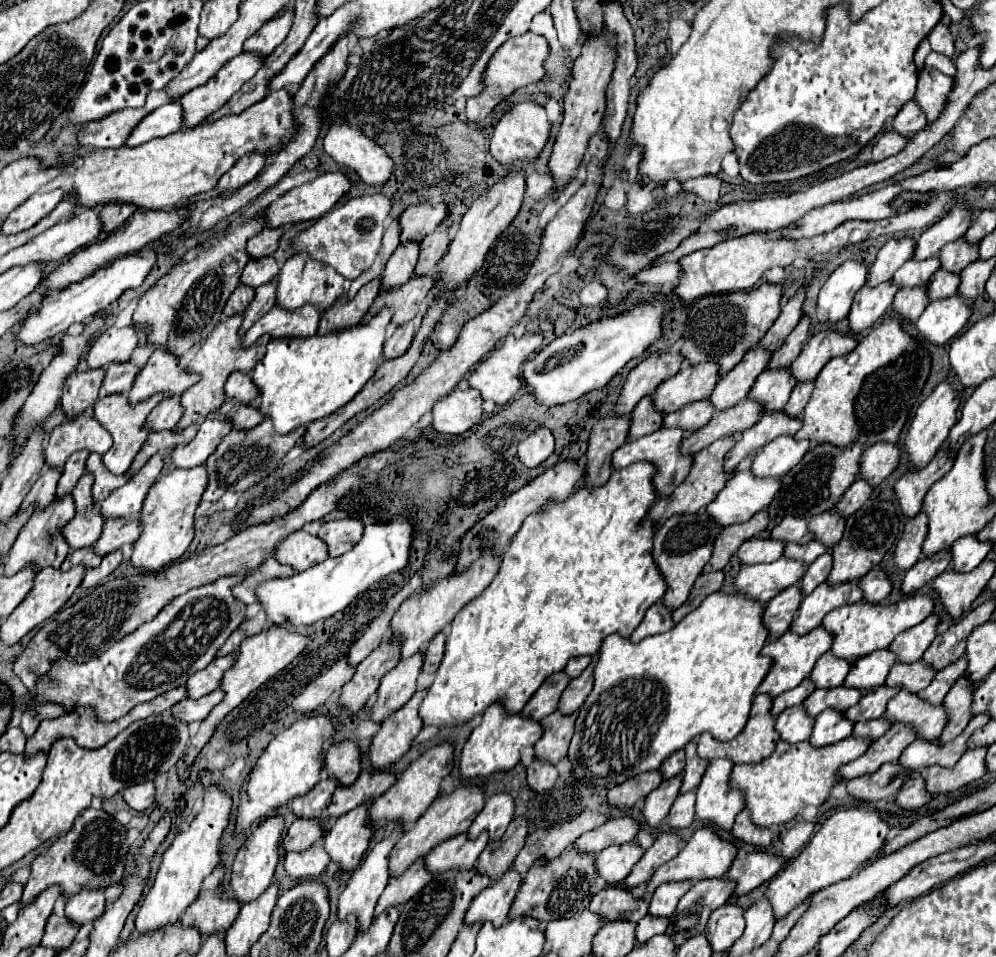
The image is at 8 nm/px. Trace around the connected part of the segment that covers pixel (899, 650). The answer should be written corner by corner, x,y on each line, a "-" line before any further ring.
928,616
924,622
920,622
912,630
906,630
904,634
900,634
900,638
896,638
888,646
888,650
892,650
896,654
898,662
908,664
908,662
920,660
936,636
936,624
938,624
938,618

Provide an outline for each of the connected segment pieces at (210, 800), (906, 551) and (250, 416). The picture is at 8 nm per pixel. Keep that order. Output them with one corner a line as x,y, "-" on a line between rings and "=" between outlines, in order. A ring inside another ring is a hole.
210,786
204,796
204,808
200,814
192,820
188,830
182,830
170,848
162,856
162,864
156,872
154,884
150,892
146,894
140,912
136,916
136,930
140,934
154,932
172,924
180,922
182,912
198,898
200,894
200,884
202,880
216,868
218,864
218,842
222,836
222,830
228,826
228,816
230,816
230,806
232,800
226,792
220,788
=
922,512
916,518
910,518
906,522
902,538
898,540
896,550
894,550
894,564
898,570
906,572
908,568
912,568
920,560
926,530
928,530
928,520
924,518
=
224,402
222,416
238,430
250,430
264,420
254,406
236,406
236,402

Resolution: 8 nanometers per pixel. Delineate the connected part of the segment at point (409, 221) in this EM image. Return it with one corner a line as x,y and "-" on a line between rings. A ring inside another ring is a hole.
408,206
408,210
402,212
400,220
400,242
422,242
428,234
432,234
442,220
446,218
448,208
446,206

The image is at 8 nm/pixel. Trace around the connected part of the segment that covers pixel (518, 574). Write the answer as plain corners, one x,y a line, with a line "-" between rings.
636,462
630,464
628,468
622,470
614,470
610,480
600,486
600,488
580,488
576,492
572,492
564,502
550,502
542,514
534,514
528,516
522,524
522,528
516,532
514,540
510,542
506,554
502,556
502,564
498,574
494,576
492,584
476,598
472,600
468,606
464,606
464,610
460,610
460,614
456,614
456,618
450,624
450,632
446,636
446,652
442,658
440,668
436,670
436,678
432,682
432,686
426,692
426,698
422,700
422,720
424,726
436,726
436,728
444,728
444,726
460,726
466,724
468,718
476,718
480,714
484,714
484,710
494,704
500,702
502,708
506,710
506,714
518,714
524,704
530,700
530,696
540,688
540,684
552,676
554,672
564,670
566,662
574,656
584,656
584,654
596,654
596,650
600,648
602,638
610,636
610,634
620,634
622,638
630,638
630,634
636,630
636,626
642,622
646,610
656,604
664,592
666,592
666,582
662,580
654,560
652,560
652,534
654,534
654,526
650,522
642,524
642,518
646,516
648,508
652,506
656,494
654,494
654,486
652,486
652,474
654,468
648,462

